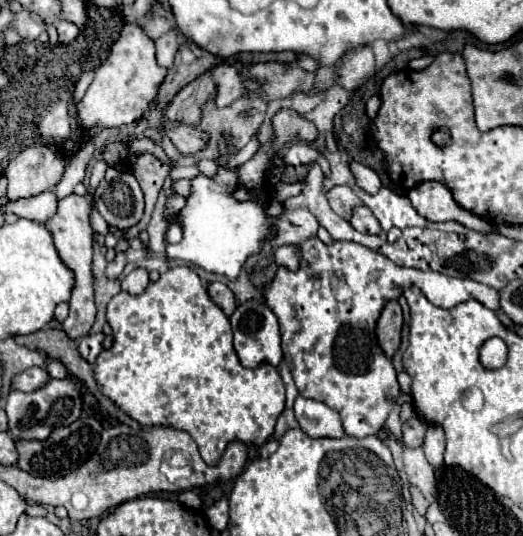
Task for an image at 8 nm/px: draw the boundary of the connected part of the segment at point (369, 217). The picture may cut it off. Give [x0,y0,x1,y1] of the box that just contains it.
[351,207,381,235]

